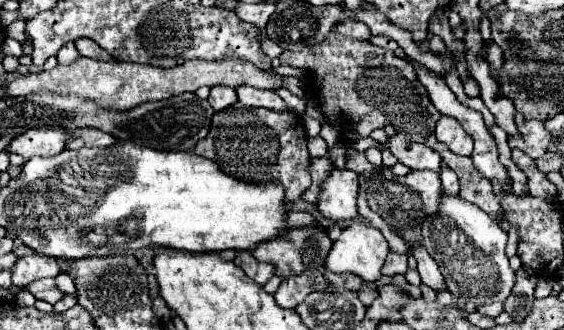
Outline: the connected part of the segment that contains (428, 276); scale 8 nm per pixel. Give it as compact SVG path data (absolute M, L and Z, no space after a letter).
M412 245L412 247L414 247L414 257L418 261L418 273L422 277L422 283L428 285L430 289L434 289L436 293L448 289L444 283L444 277L438 273L438 265L434 265L434 259L426 253L426 249L416 247L416 245Z

